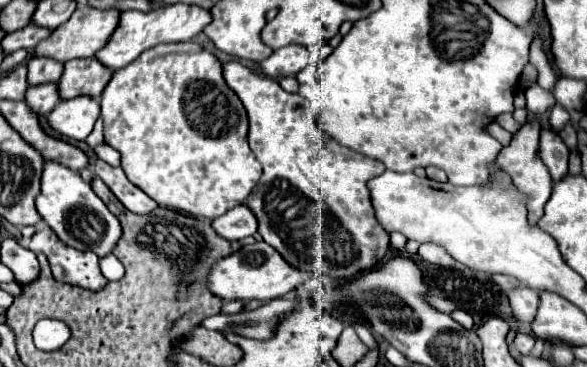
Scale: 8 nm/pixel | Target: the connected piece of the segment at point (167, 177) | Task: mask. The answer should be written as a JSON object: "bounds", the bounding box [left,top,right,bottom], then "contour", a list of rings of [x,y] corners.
{"bounds":[101,41,261,219],"contour":[[[193,41],[155,45],[127,67],[117,69],[101,95],[105,143],[121,153],[121,167],[127,179],[157,205],[207,219],[241,205],[261,177],[261,165],[247,143],[249,121],[245,107],[233,89],[225,85],[221,65],[211,51]]]}

